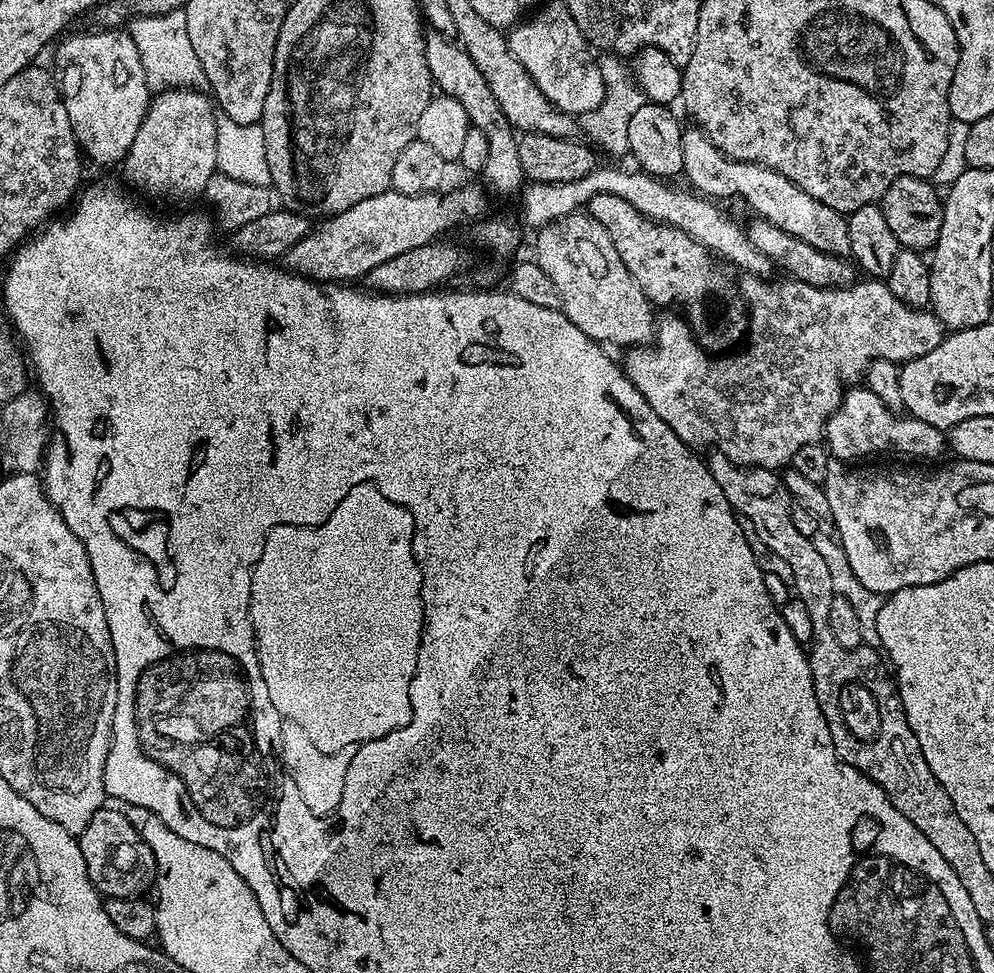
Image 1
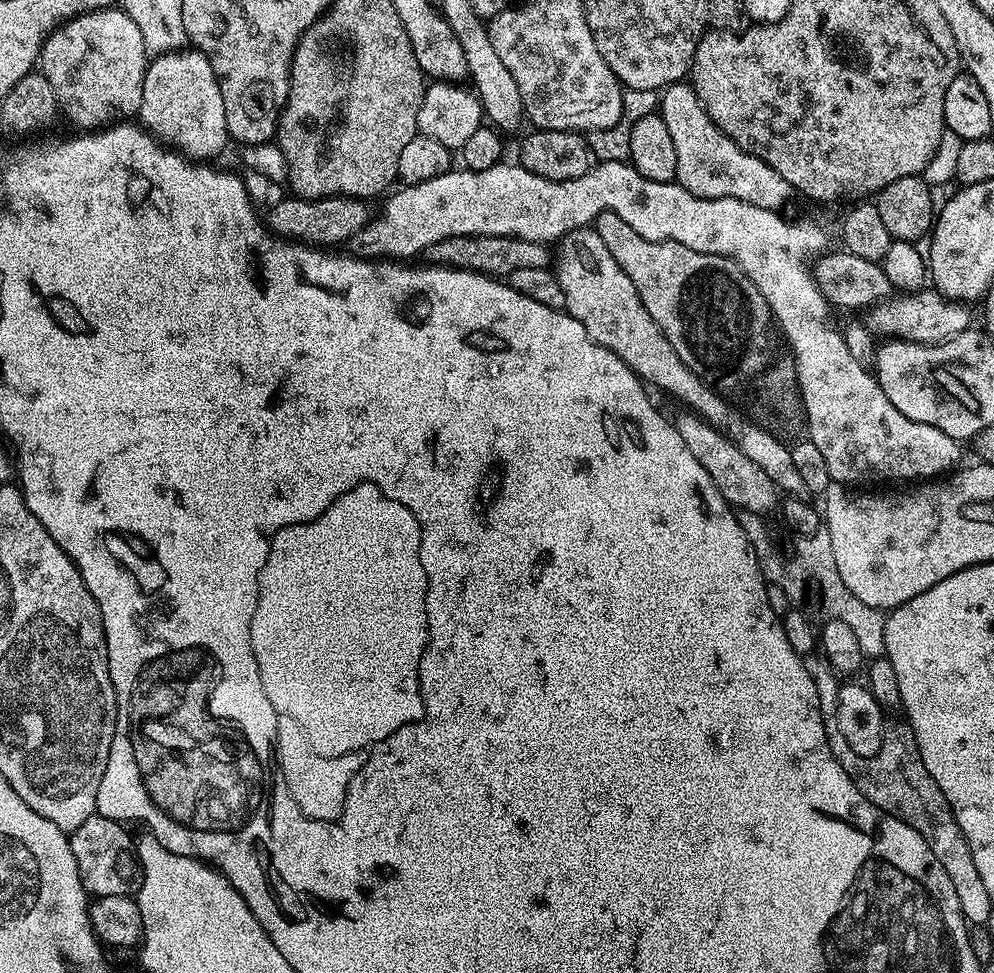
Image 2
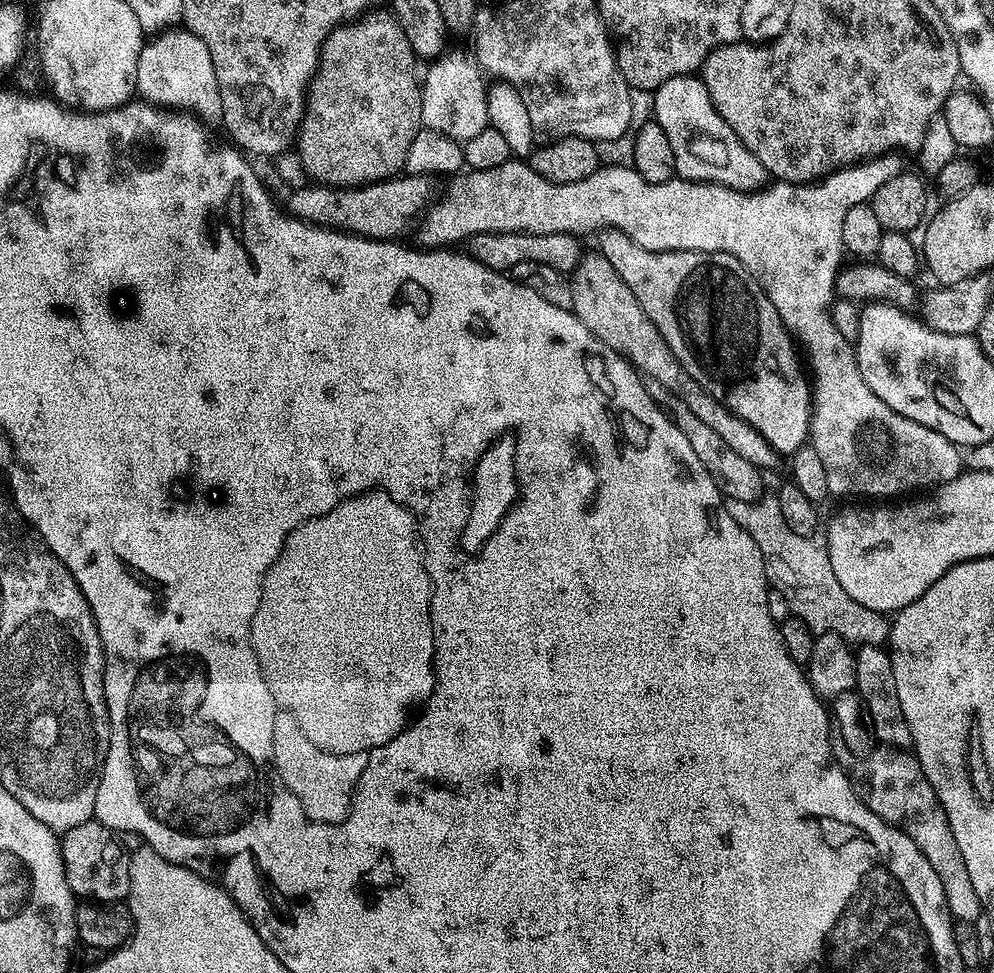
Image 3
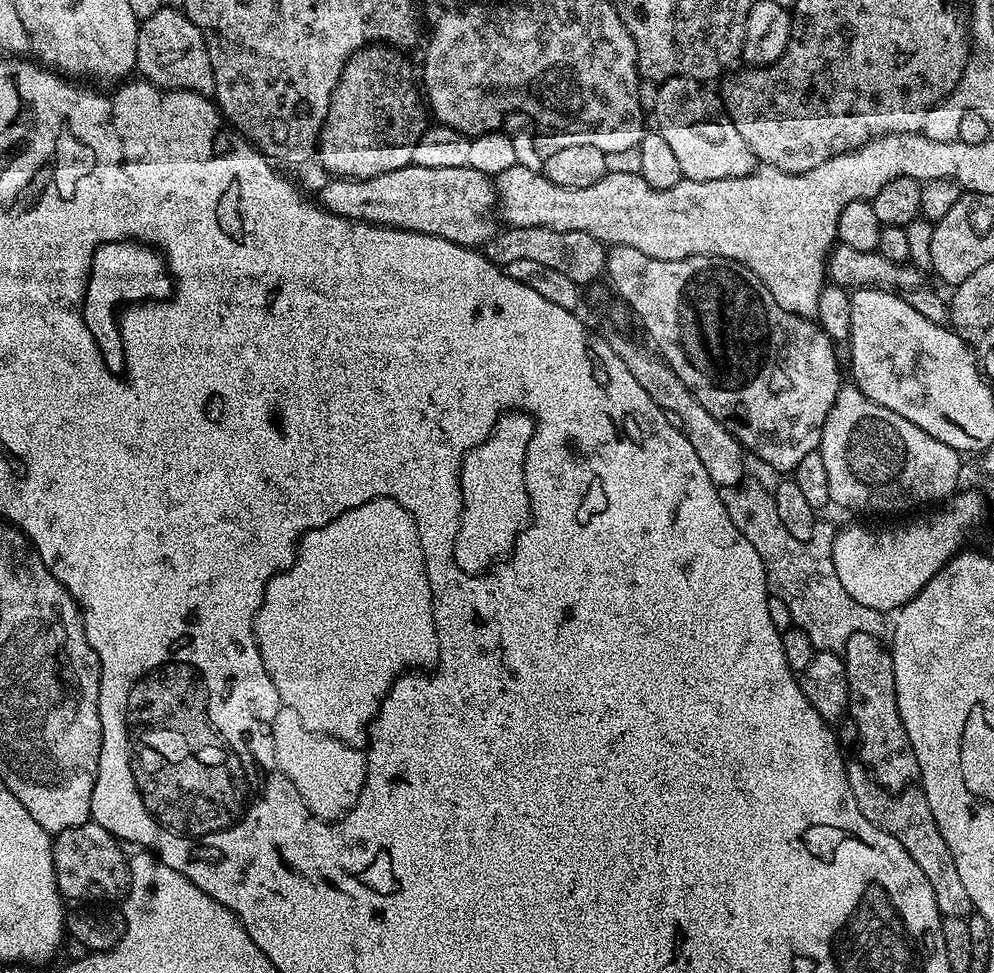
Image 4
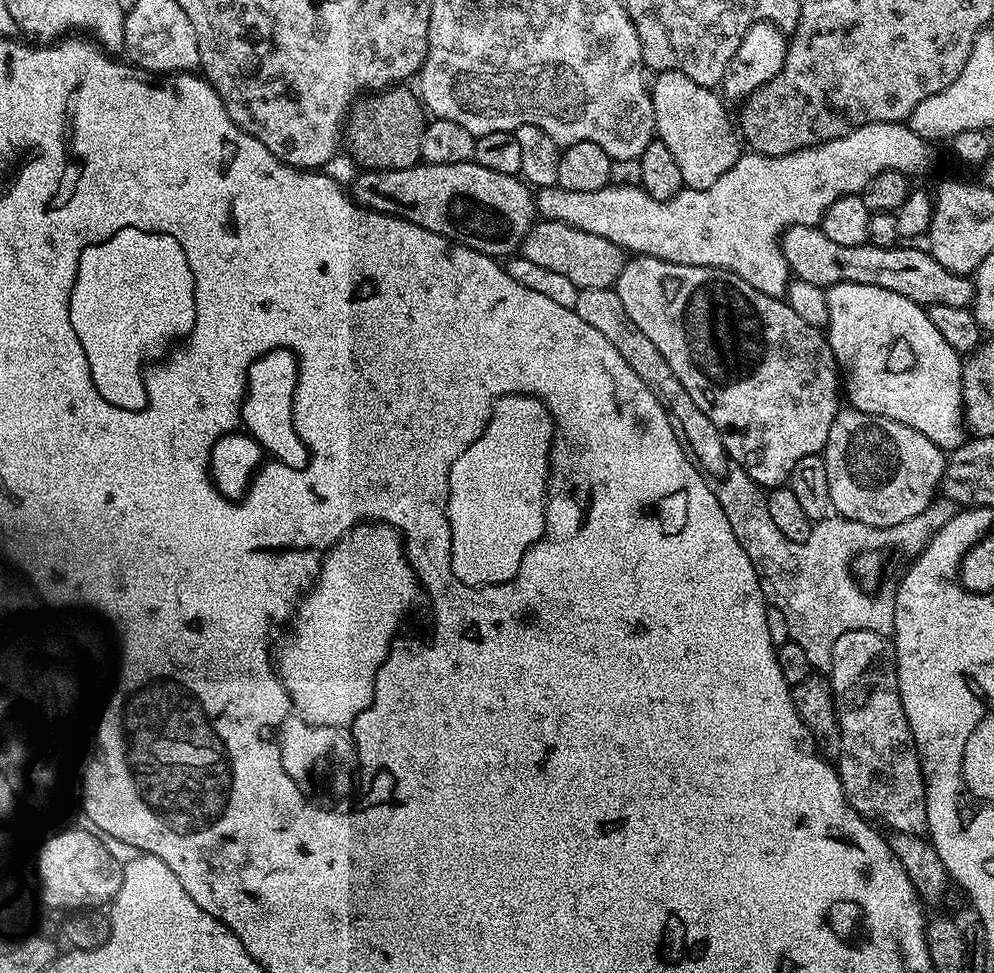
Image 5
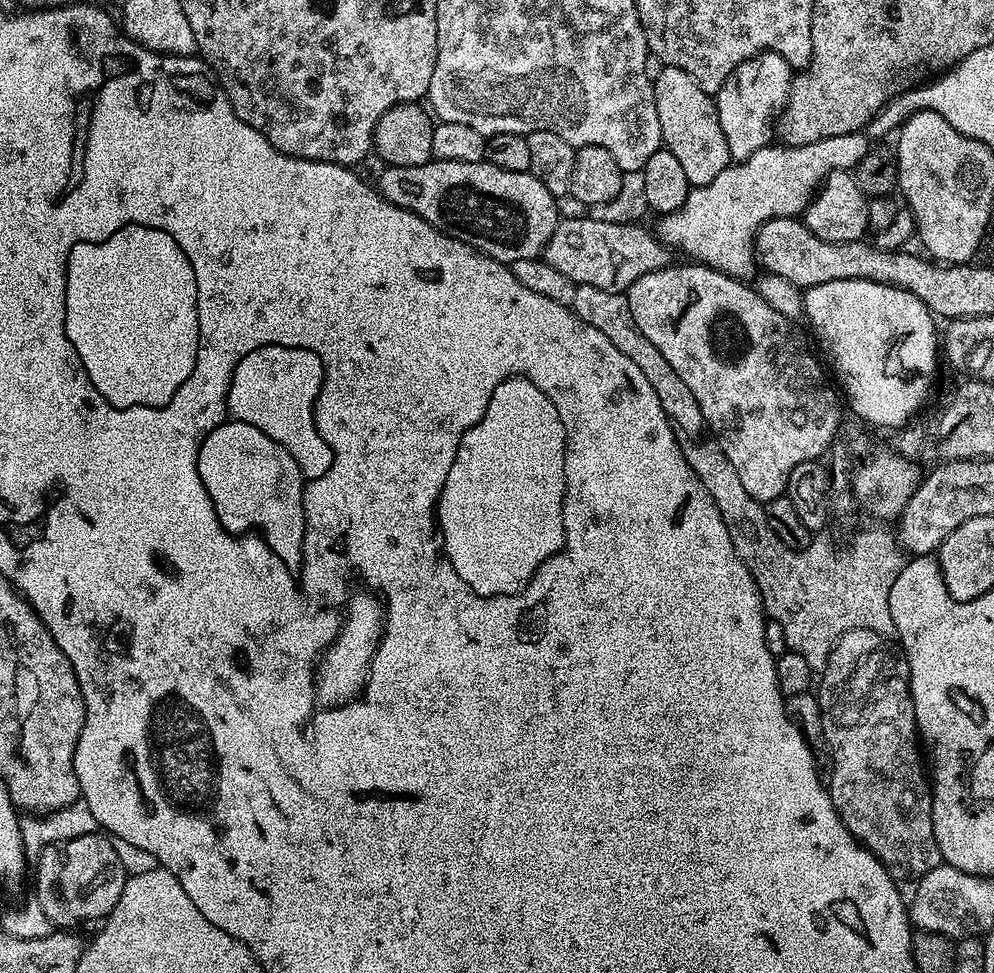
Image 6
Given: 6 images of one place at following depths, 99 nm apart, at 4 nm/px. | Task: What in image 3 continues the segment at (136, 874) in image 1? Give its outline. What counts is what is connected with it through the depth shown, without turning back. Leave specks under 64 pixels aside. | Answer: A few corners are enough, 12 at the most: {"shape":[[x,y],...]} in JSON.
{"shape":[[95,818],[63,833],[73,896],[123,901],[130,859]]}

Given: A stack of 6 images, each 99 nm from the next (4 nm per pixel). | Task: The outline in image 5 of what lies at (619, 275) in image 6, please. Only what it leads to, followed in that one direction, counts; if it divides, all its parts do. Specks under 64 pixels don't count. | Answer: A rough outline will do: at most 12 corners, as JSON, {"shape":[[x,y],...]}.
{"shape":[[537,219],[519,255],[576,288],[610,288],[625,249]]}

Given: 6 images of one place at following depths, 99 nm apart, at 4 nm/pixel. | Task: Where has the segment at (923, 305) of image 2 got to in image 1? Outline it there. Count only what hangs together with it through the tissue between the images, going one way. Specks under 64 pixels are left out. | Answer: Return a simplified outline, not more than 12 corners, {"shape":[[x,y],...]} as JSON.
{"shape":[[739,277],[746,343],[659,317],[624,373],[693,450],[780,470],[875,359],[946,335],[883,279]]}

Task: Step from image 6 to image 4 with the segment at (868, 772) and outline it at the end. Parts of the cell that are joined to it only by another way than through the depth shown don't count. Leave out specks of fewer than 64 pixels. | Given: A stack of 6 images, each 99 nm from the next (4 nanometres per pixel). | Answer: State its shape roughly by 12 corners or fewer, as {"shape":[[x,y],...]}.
{"shape":[[877,637],[842,649],[859,763],[883,788],[920,775]]}

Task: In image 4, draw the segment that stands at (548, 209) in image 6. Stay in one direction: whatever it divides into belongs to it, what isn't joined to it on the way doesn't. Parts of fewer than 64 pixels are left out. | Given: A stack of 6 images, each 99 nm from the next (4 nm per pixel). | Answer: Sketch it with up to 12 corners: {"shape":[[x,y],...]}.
{"shape":[[411,163],[319,185],[347,220],[474,249],[498,231],[493,177]]}

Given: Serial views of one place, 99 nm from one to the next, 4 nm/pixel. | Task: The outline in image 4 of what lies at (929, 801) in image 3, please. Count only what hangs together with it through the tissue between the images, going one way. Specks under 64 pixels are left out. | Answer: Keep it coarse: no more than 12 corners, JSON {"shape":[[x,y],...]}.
{"shape":[[847,769],[858,810],[918,862],[941,917],[973,915],[954,854],[919,787]]}

